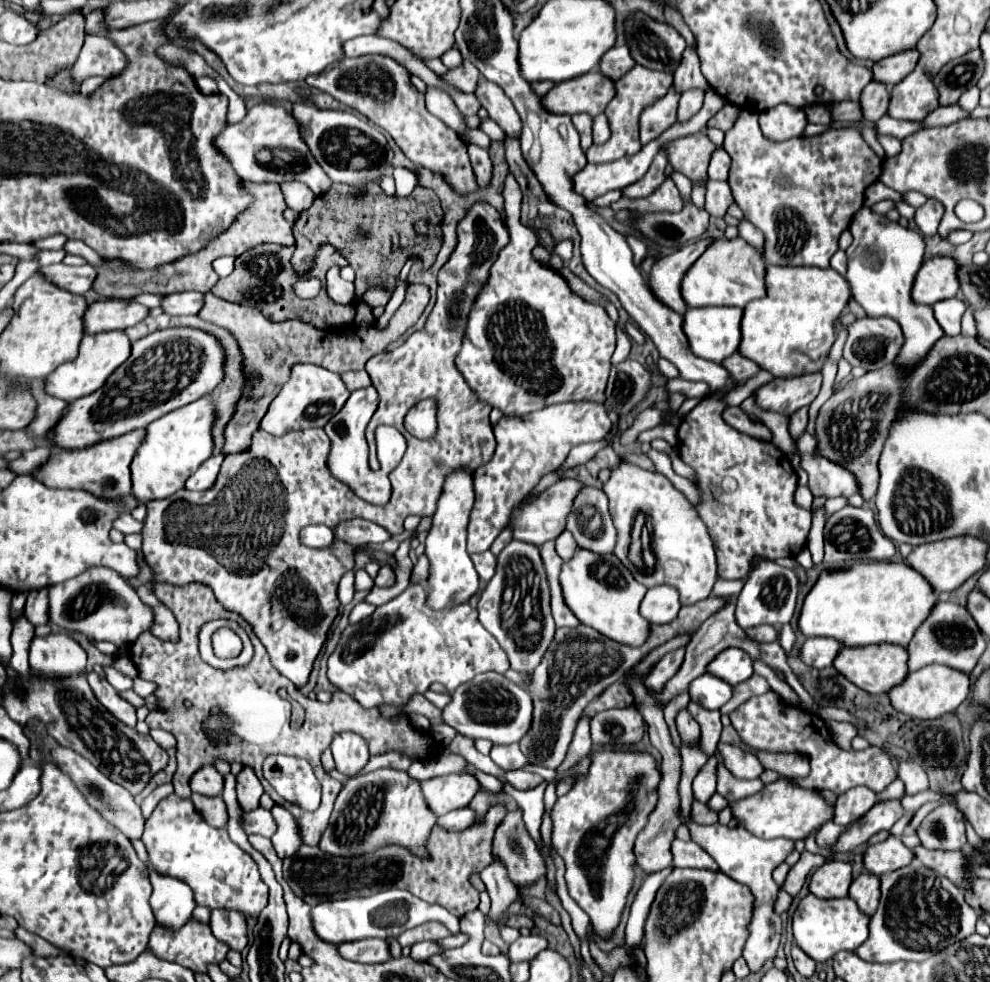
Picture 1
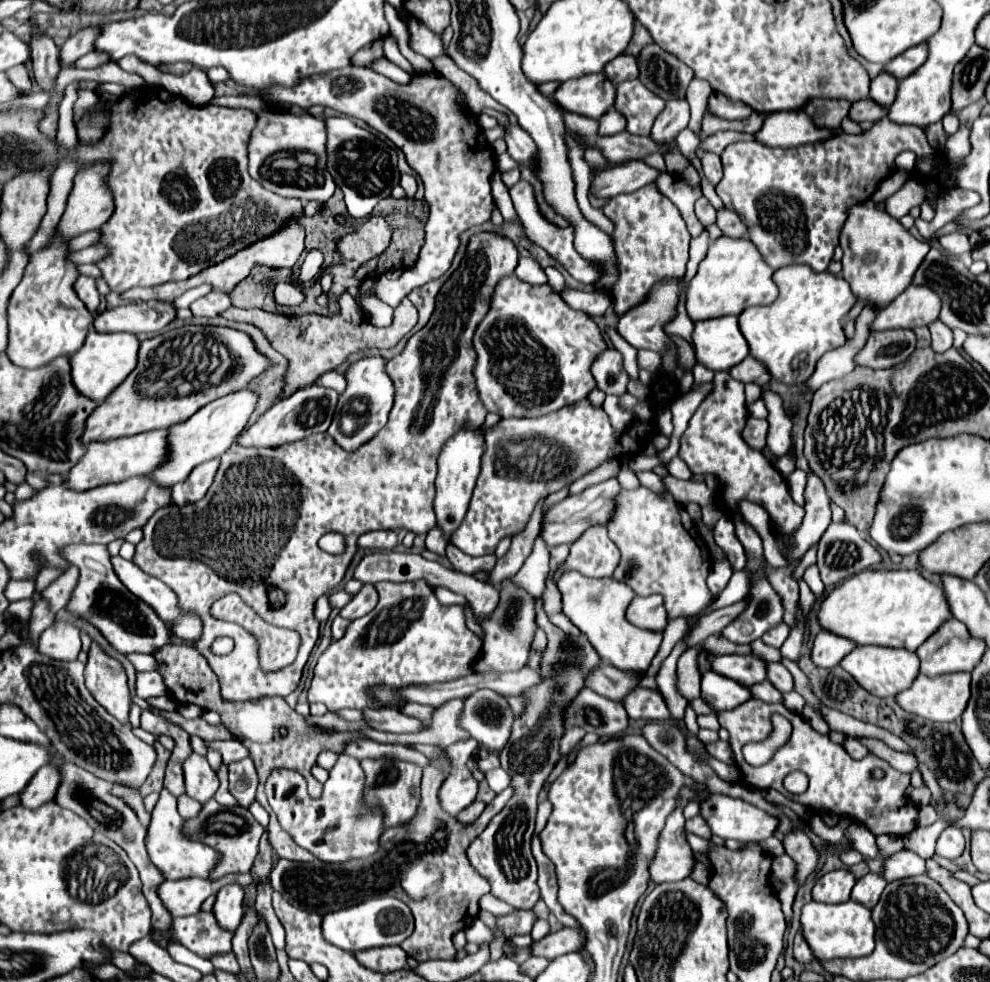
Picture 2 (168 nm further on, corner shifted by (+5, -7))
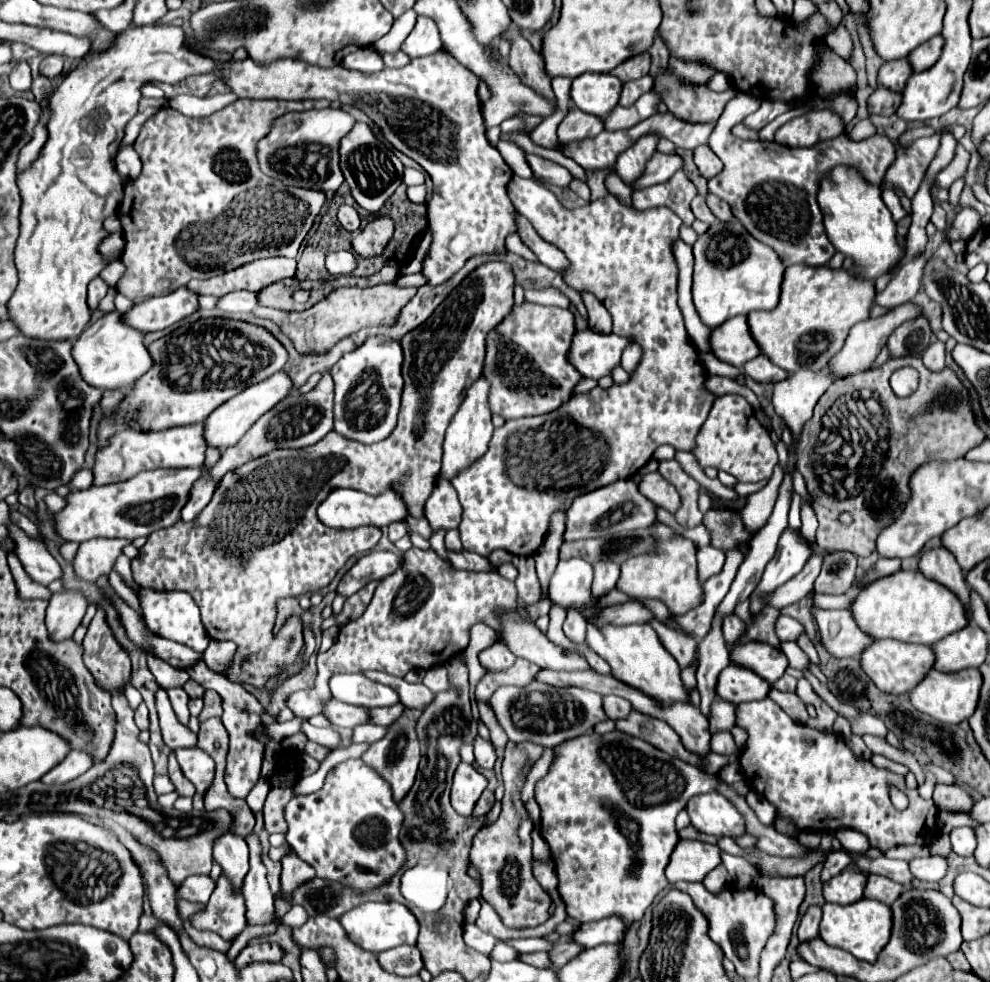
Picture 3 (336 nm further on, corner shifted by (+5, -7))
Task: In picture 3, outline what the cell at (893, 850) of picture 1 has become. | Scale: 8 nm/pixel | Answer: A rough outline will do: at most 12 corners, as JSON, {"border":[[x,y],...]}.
{"border":[[940,856],[910,860],[910,872],[922,882],[946,874]]}

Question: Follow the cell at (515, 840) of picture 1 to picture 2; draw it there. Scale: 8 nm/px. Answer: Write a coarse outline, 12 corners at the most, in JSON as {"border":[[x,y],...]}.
{"border":[[554,626],[542,684],[500,752],[514,796],[466,856],[516,910],[540,900],[530,852],[536,798],[560,760],[562,710],[600,664]]}

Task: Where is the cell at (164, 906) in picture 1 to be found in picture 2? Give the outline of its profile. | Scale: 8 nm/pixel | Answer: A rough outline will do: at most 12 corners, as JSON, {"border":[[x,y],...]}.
{"border":[[251,872],[229,873],[218,882],[166,880],[158,894],[172,916],[198,914],[222,886],[253,882]]}

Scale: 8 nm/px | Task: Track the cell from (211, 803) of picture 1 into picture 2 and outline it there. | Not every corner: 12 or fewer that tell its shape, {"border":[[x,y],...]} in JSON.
{"border":[[186,794],[178,798],[182,818],[196,816],[202,806]]}

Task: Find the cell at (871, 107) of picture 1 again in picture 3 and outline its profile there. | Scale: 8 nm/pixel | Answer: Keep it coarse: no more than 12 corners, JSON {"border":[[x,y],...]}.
{"border":[[906,58],[884,62],[878,84],[902,92],[912,70]]}

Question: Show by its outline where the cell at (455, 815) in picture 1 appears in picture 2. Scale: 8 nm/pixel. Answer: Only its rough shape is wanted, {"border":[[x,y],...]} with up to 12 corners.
{"border":[[474,802],[456,818],[462,824],[474,822],[486,808],[486,802]]}

